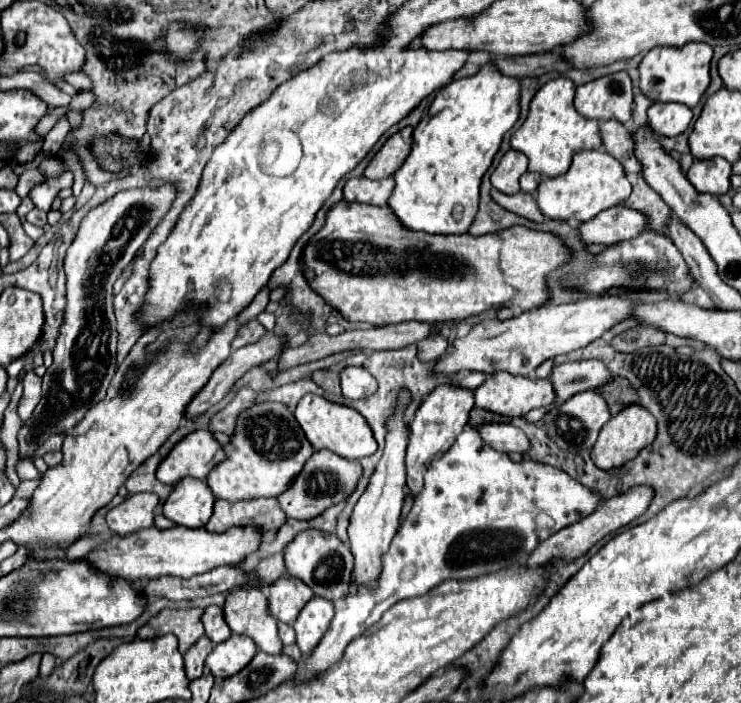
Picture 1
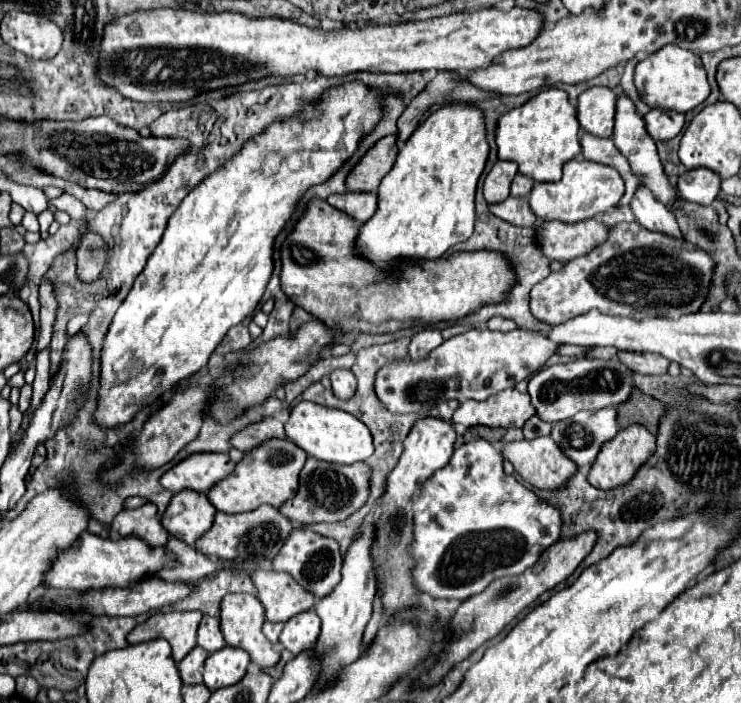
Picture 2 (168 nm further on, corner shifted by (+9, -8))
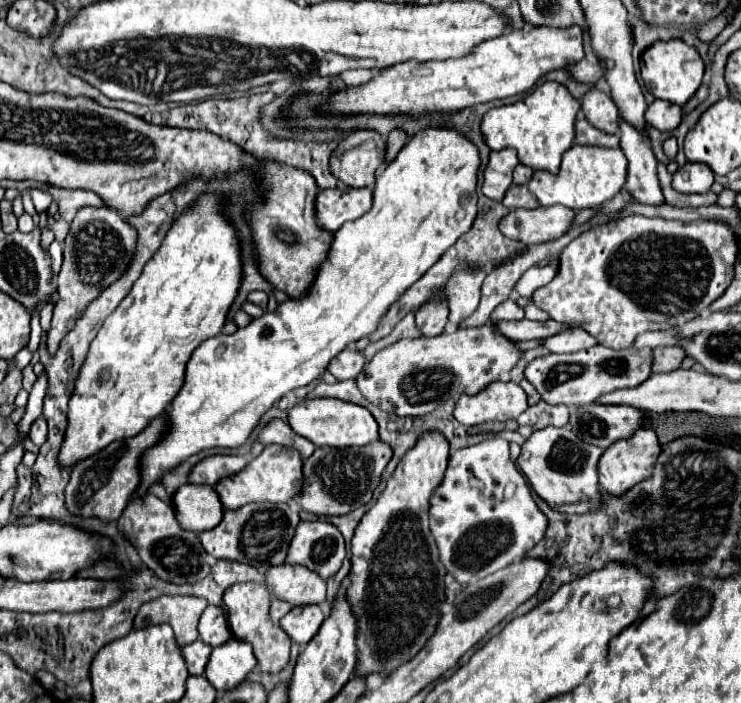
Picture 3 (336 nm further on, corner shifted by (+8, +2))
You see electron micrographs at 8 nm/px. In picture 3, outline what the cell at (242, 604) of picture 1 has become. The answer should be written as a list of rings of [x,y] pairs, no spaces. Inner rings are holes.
[[[243,582],[235,584],[225,590],[223,596],[223,608],[227,610],[227,620],[229,628],[235,638],[245,640],[253,646],[253,654],[257,658],[257,666],[261,672],[281,672],[289,664],[289,652],[291,652],[291,640],[283,632],[281,626],[273,624],[269,620],[269,590],[263,584],[257,582]]]

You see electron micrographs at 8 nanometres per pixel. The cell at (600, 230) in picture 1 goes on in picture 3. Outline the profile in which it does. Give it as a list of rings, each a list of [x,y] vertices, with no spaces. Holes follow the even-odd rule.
[[[539,206],[535,210],[519,208],[511,210],[509,216],[499,222],[499,230],[511,240],[521,240],[523,244],[539,244],[563,236],[571,226],[573,216],[575,212],[565,206]]]

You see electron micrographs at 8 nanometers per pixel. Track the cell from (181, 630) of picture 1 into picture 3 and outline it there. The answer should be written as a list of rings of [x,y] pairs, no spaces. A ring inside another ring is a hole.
[[[161,596],[139,608],[135,616],[135,628],[147,628],[163,622],[171,624],[175,630],[175,640],[183,648],[197,640],[197,624],[205,606],[207,600],[195,596]]]

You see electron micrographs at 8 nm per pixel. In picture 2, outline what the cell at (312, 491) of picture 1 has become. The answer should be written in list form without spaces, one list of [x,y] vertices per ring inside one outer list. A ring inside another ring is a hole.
[[[308,458],[302,472],[300,472],[300,488],[294,498],[286,500],[278,510],[284,514],[292,524],[308,526],[314,522],[338,522],[354,514],[368,498],[368,466],[360,464],[330,464],[316,458]]]

